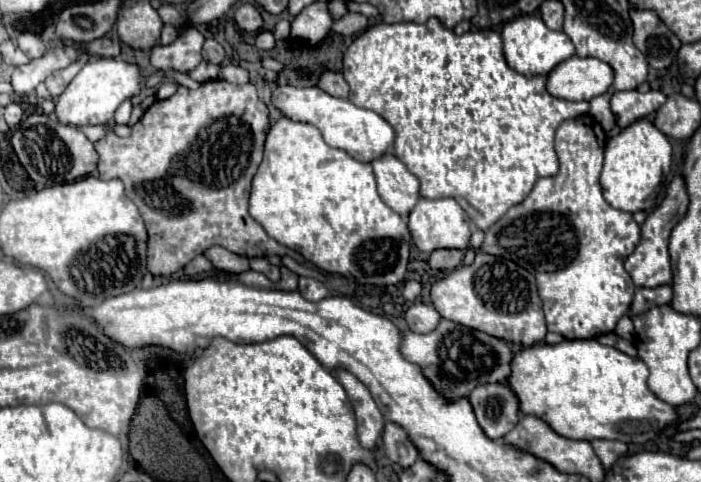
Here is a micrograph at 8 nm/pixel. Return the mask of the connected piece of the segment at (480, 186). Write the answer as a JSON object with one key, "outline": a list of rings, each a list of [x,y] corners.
{"outline":[[[437,18],[425,24],[379,22],[367,28],[343,56],[343,76],[351,88],[349,100],[377,112],[395,130],[393,152],[421,182],[423,198],[453,198],[467,212],[477,230],[493,226],[511,206],[521,204],[539,178],[559,172],[553,148],[555,130],[563,120],[587,112],[589,102],[569,102],[545,90],[543,76],[527,78],[511,70],[503,58],[501,36],[495,30],[465,32],[455,36]]]}

